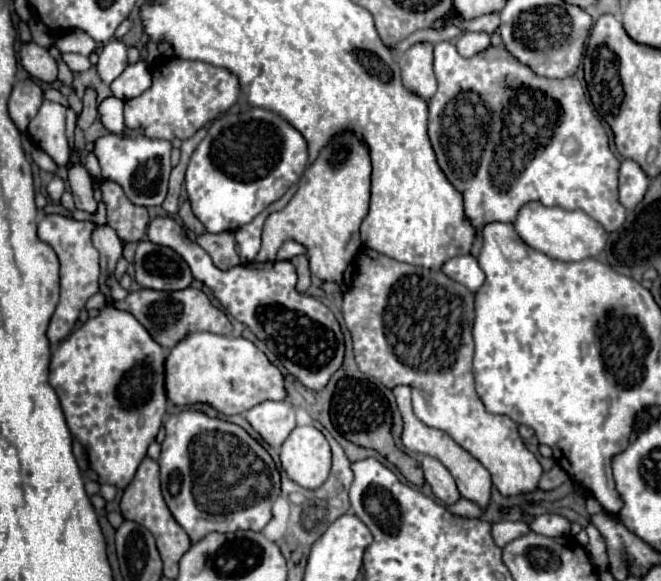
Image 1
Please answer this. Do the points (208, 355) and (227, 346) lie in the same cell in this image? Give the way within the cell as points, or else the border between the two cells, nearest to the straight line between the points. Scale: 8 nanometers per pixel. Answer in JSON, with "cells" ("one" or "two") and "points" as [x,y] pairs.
{"cells":"one","points":[[216,347]]}

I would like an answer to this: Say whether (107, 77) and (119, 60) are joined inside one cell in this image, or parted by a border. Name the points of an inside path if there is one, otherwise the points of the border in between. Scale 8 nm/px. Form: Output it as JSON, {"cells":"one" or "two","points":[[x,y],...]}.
{"cells":"one","points":[[110,67]]}

